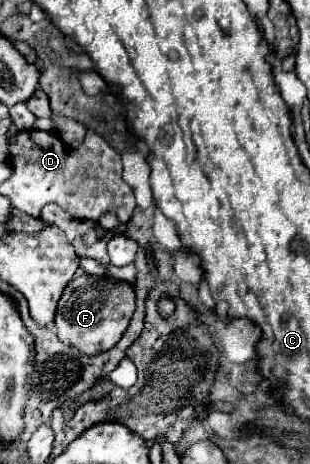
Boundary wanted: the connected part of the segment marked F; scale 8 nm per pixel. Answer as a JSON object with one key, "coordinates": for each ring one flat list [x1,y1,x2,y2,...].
{"coordinates":[[82,269,76,271,70,285,64,289,58,301,56,327,58,339,66,345,76,347,84,355,98,355,112,349,124,335,132,315,134,315,134,287,128,281,118,281,112,277,96,277]]}

